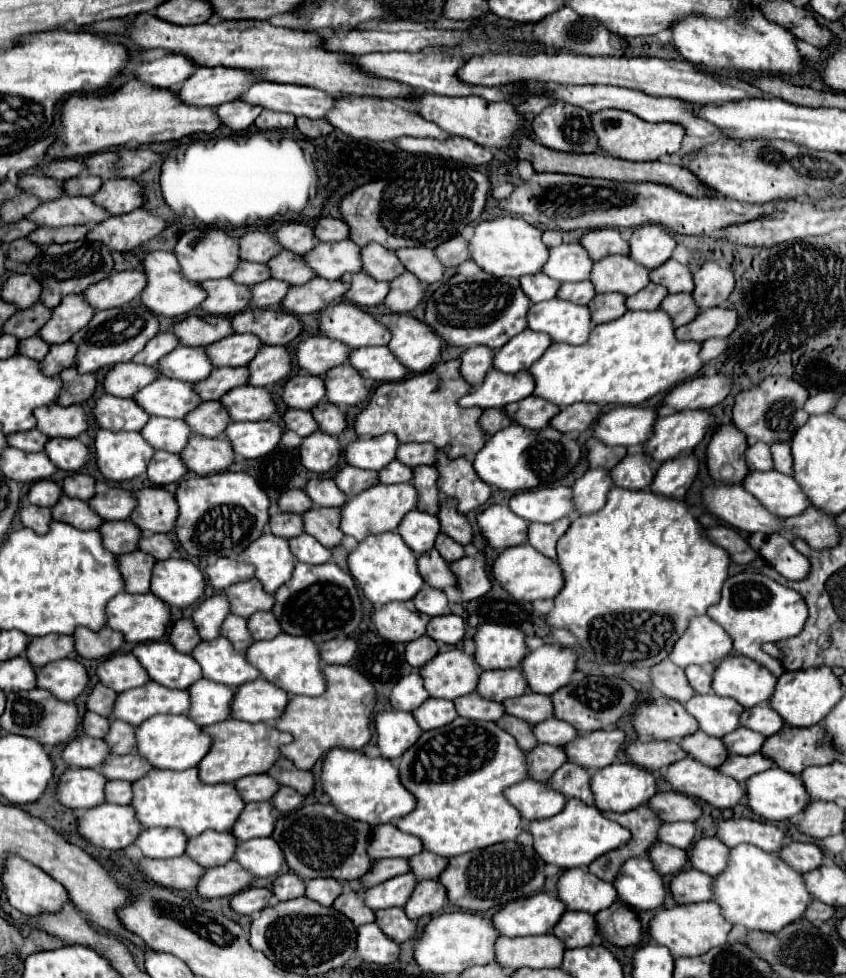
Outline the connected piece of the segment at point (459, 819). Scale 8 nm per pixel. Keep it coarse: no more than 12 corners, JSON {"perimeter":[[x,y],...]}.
{"perimeter":[[457,716],[393,764],[395,822],[451,858],[521,834],[525,752]]}

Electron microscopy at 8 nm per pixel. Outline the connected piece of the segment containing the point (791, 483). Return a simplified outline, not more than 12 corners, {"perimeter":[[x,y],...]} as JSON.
{"perimeter":[[775,470],[749,472],[743,488],[779,518],[809,506],[801,486]]}

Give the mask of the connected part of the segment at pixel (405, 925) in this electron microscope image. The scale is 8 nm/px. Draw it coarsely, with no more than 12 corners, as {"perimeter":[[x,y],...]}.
{"perimeter":[[401,908],[375,912],[375,922],[393,942],[415,936],[415,922]]}

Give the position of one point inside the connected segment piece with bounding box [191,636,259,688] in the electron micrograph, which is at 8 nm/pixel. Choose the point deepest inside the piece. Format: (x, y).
(218, 661)

